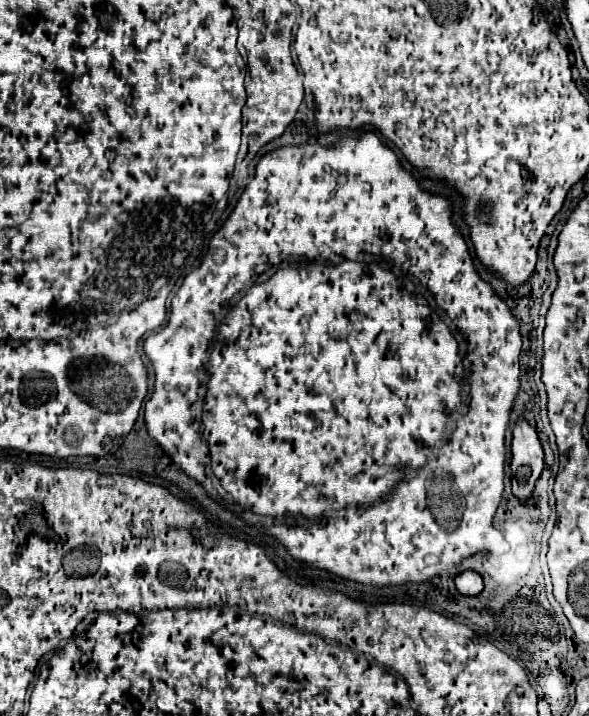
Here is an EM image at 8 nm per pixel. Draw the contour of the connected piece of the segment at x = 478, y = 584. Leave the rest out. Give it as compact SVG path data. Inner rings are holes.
M462 571L456 575L456 589L462 595L478 595L484 589L482 577L476 571Z

